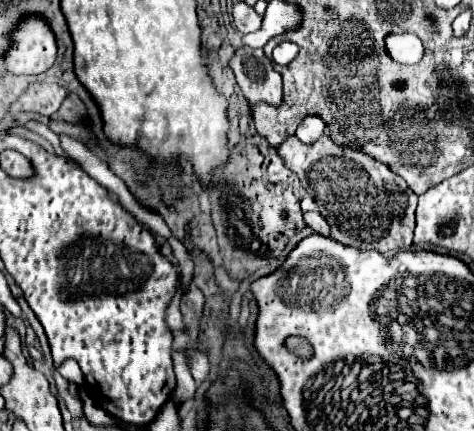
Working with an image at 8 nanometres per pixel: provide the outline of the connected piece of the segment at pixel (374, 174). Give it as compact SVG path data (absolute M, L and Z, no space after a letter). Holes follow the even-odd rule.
M328 131L314 143L302 143L296 135L288 135L276 151L284 165L300 177L302 187L312 195L320 215L328 221L334 239L358 249L376 249L380 253L412 247L418 195L402 177L392 173L390 167L374 161L362 151L336 145ZM374 201L378 201L378 207L374 207Z

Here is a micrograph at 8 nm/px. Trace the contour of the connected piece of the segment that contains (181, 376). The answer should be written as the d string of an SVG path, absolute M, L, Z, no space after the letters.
M176 349L172 353L174 359L174 373L176 373L176 389L174 389L174 399L184 403L190 399L196 391L196 381L190 375L190 361L188 361L188 349Z

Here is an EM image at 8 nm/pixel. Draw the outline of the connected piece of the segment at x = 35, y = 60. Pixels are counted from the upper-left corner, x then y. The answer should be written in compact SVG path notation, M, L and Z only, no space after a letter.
M24 15L10 33L10 45L2 55L12 75L40 75L56 61L58 45L50 21L44 15Z

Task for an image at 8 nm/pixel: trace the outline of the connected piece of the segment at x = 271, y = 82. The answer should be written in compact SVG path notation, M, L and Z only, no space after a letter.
M240 47L232 57L232 71L236 81L250 103L250 107L258 103L268 103L272 107L280 107L282 103L282 75L274 71L272 61L266 59L262 49L246 49Z

